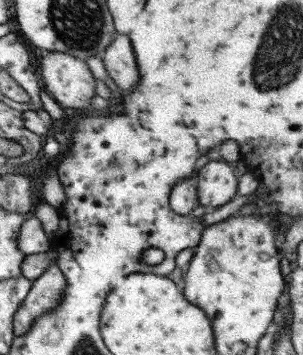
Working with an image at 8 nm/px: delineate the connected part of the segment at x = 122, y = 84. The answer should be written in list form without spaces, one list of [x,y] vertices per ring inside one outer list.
[[[115,34],[113,42],[104,50],[101,61],[107,76],[122,90],[135,89],[139,74],[130,40],[126,35]]]

